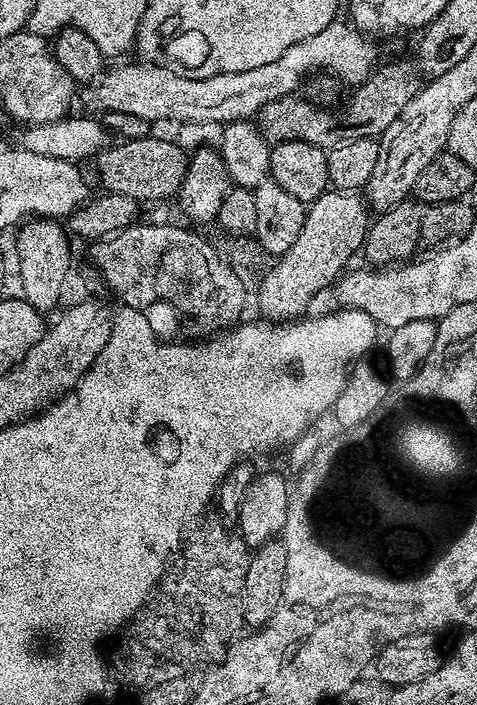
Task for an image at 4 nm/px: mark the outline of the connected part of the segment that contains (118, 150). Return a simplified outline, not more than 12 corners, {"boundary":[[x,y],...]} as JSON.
{"boundary":[[155,134],[94,158],[107,191],[175,197],[189,153]]}

